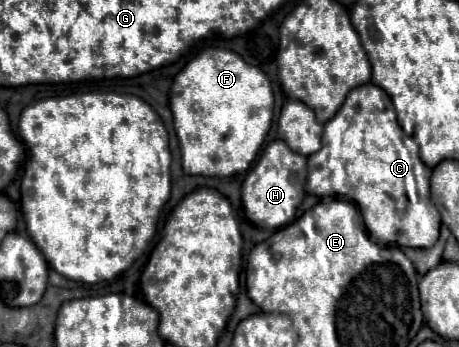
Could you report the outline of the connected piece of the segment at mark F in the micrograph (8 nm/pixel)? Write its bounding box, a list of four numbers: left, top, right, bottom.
[170,47,274,177]

